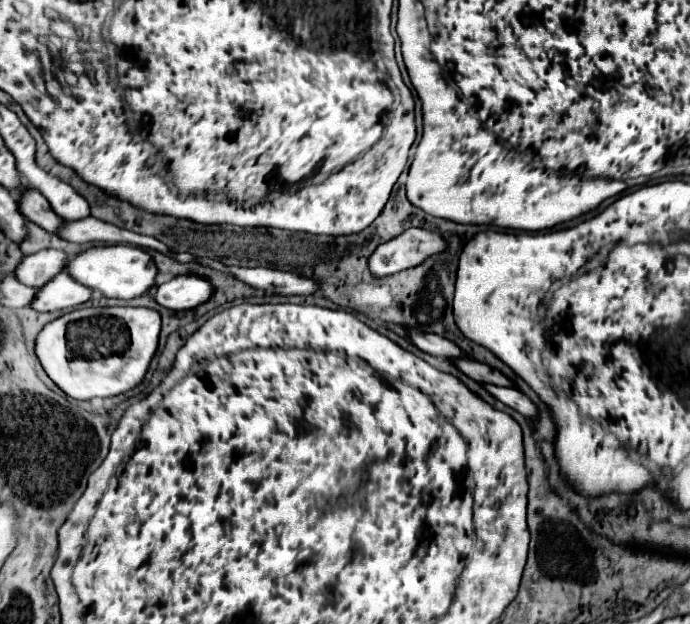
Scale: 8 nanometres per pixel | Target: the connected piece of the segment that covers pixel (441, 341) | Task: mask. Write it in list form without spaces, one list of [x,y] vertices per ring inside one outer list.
[[[408,330],[408,338],[416,348],[420,348],[422,352],[428,352],[432,356],[442,356],[442,358],[460,358],[462,356],[462,350],[454,342],[450,342],[442,336],[434,336],[434,334],[420,332],[420,330]]]

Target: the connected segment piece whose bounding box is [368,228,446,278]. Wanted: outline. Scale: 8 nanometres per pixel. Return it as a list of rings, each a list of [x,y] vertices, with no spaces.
[[[410,228],[398,238],[380,244],[368,258],[368,268],[376,278],[390,276],[400,270],[412,268],[414,264],[420,264],[434,252],[442,252],[444,246],[446,244],[440,234],[422,228]]]

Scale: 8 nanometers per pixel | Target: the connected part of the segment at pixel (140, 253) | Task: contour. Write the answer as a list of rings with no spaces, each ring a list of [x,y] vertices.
[[[102,246],[102,248],[90,248],[76,258],[70,260],[66,266],[66,272],[74,276],[80,284],[88,284],[92,290],[98,290],[106,294],[108,298],[120,298],[120,300],[132,300],[148,294],[158,286],[158,266],[154,264],[152,256],[136,246]]]

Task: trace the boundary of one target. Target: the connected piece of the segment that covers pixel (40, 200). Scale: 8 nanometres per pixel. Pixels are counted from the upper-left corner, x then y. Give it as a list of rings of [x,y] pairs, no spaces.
[[[38,190],[30,192],[30,196],[22,196],[20,208],[22,208],[22,214],[24,214],[28,220],[32,220],[34,224],[42,226],[42,228],[48,230],[48,232],[54,232],[54,234],[56,234],[56,232],[66,224],[66,220],[60,218],[60,216],[52,210],[50,202],[48,202]]]

